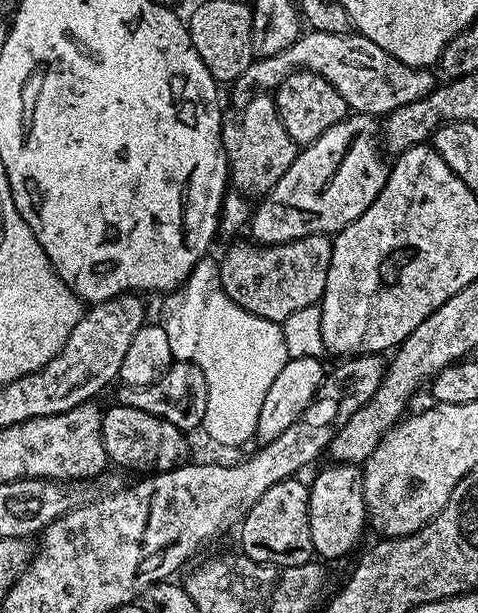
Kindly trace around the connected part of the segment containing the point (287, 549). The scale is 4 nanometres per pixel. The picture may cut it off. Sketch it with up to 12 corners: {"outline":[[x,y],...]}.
{"outline":[[273,484],[243,515],[239,542],[270,566],[312,561],[309,486]]}

